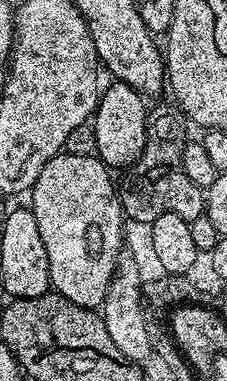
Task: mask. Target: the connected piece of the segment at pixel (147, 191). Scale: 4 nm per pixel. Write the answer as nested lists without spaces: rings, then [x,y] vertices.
[[[152,106],[148,110],[145,149],[139,160],[126,168],[124,175],[127,176],[117,183],[124,216],[128,220],[136,219],[143,225],[150,225],[154,219],[161,217],[161,213],[177,213],[177,217],[185,217],[187,223],[192,223],[205,213],[204,188],[193,185],[193,181],[189,181],[189,176],[183,172],[183,146],[188,143],[189,135],[183,128],[184,120],[177,114],[176,108],[171,107]]]

